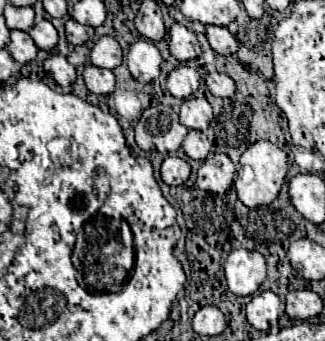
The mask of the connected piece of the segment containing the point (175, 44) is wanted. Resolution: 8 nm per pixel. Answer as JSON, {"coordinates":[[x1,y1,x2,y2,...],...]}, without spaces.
{"coordinates":[[174,23,168,31,168,45,170,45,170,53,178,59,178,61,192,61,200,55,200,43,196,39,196,35,186,29,180,23]]}

